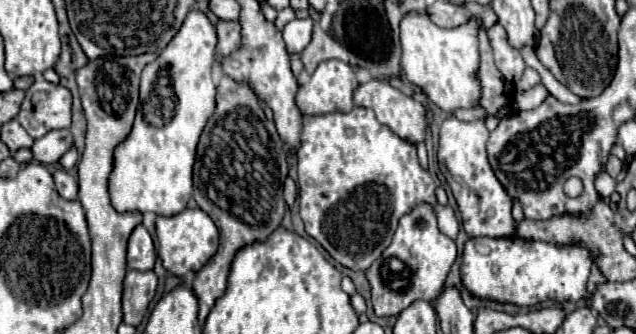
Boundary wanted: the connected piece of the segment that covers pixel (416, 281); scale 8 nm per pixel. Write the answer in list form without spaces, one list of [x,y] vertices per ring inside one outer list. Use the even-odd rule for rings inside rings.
[[[421,204],[413,208],[399,220],[399,228],[393,234],[393,242],[383,250],[381,264],[373,264],[367,270],[367,280],[371,284],[371,300],[377,316],[397,316],[415,300],[435,300],[441,288],[445,286],[449,268],[457,258],[457,248],[451,238],[447,238],[439,226],[431,206]],[[389,258],[397,258],[405,264],[407,270],[393,272],[391,266],[385,266]]]

